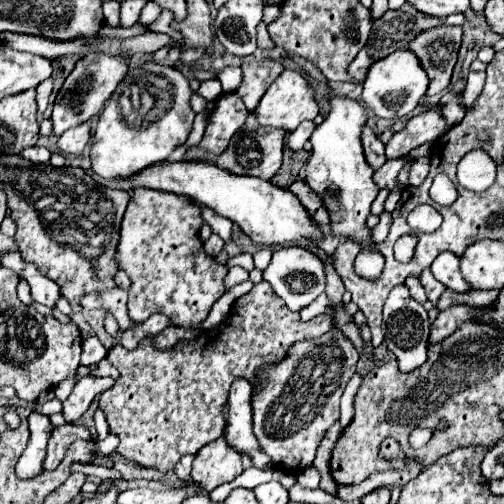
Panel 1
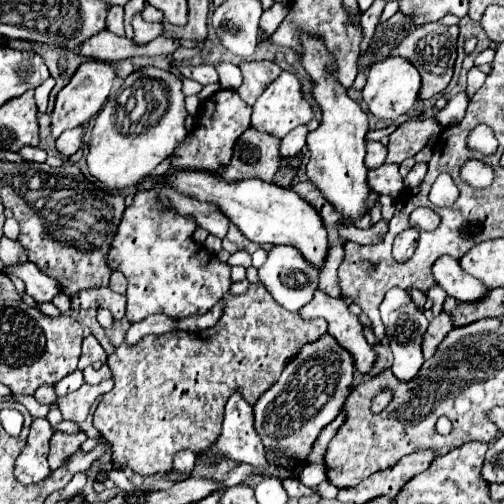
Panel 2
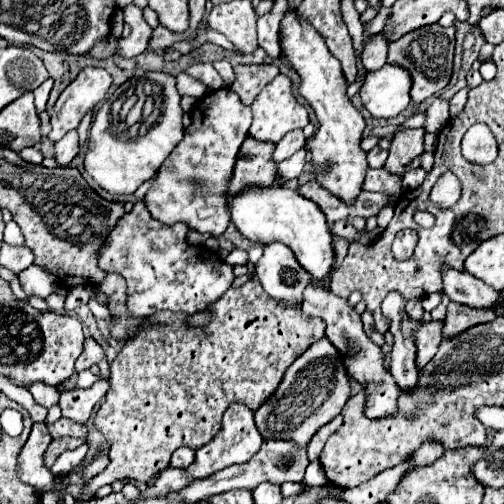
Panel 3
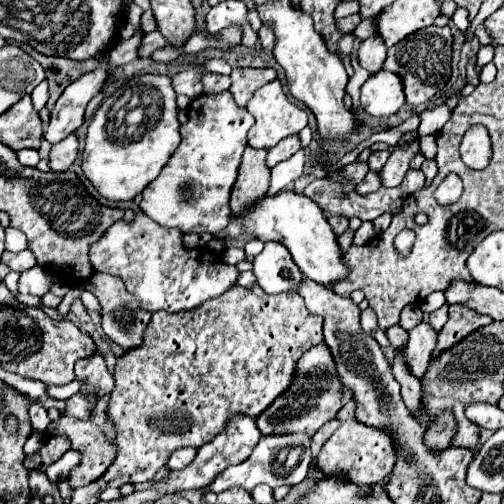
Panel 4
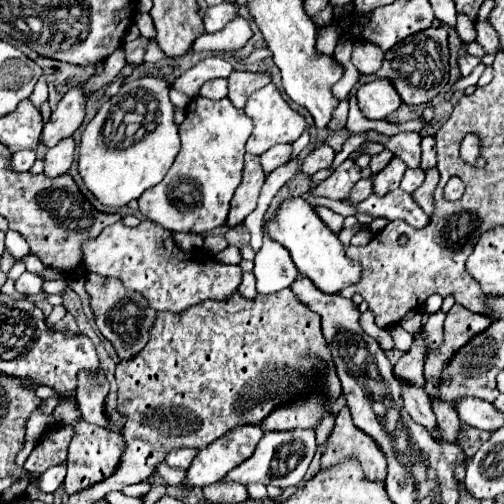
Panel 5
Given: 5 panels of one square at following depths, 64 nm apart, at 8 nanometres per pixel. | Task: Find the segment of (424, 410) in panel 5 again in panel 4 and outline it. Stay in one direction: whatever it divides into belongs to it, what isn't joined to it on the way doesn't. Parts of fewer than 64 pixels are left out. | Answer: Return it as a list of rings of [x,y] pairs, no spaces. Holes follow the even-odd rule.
[[[398,350],[398,356],[392,364],[394,368],[394,378],[400,382],[402,386],[402,400],[408,408],[410,414],[414,416],[424,416],[424,406],[422,406],[422,386],[420,386],[420,380],[414,378],[410,374],[410,370],[406,368],[406,364],[402,362],[402,356],[404,356],[404,350]]]

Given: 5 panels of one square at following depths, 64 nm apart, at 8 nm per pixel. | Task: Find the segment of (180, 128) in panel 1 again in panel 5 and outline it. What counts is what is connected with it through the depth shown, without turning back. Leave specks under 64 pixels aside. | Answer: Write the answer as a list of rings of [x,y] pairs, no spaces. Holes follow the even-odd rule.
[[[140,78],[138,88],[148,90],[156,102],[158,102],[158,110],[160,116],[156,118],[156,130],[148,132],[142,142],[136,142],[134,146],[126,148],[126,150],[112,150],[106,148],[102,142],[102,126],[106,120],[106,114],[112,108],[112,100],[122,101],[126,96],[126,86],[122,86],[116,96],[113,96],[98,110],[98,114],[92,118],[92,122],[86,126],[84,134],[82,134],[82,142],[80,142],[80,156],[78,156],[78,172],[88,188],[88,192],[92,192],[96,196],[98,202],[102,202],[104,206],[126,206],[130,200],[138,200],[142,196],[142,192],[146,192],[148,188],[156,186],[164,174],[168,172],[168,168],[172,166],[172,160],[176,158],[176,154],[180,152],[180,136],[178,136],[178,126],[174,124],[174,106],[168,98],[168,82],[158,80],[158,78]]]

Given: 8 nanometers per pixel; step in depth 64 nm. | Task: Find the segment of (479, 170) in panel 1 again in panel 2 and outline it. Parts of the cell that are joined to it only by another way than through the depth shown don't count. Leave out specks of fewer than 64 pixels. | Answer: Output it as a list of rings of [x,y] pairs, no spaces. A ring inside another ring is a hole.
[[[470,160],[462,168],[462,180],[472,188],[486,188],[492,184],[492,168],[482,160]]]

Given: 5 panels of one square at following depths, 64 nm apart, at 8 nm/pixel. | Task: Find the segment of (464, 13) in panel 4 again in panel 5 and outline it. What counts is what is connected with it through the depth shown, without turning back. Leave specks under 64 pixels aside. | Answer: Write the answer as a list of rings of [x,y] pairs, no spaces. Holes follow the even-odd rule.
[[[458,14],[458,24],[456,24],[456,32],[458,36],[462,38],[462,42],[474,42],[476,40],[476,30],[474,30],[474,22],[464,16],[464,14]]]

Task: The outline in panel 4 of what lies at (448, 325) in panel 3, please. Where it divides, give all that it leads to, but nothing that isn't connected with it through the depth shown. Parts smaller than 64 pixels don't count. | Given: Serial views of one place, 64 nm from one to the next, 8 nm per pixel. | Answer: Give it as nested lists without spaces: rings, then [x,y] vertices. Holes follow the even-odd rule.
[[[454,304],[450,306],[450,314],[448,314],[448,322],[444,324],[444,328],[438,334],[438,344],[432,352],[432,360],[434,356],[438,356],[440,352],[452,348],[454,344],[458,344],[460,340],[464,340],[464,336],[472,334],[476,328],[488,326],[492,322],[490,316],[472,312],[468,306],[464,304]]]

